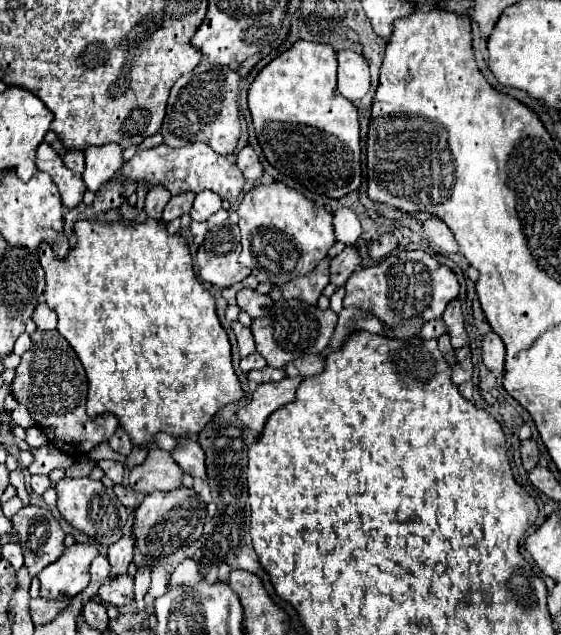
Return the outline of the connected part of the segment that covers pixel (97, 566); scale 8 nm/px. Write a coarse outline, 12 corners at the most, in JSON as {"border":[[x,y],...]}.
{"border":[[103,555],[91,563],[91,581],[101,581],[111,573],[109,559]]}

